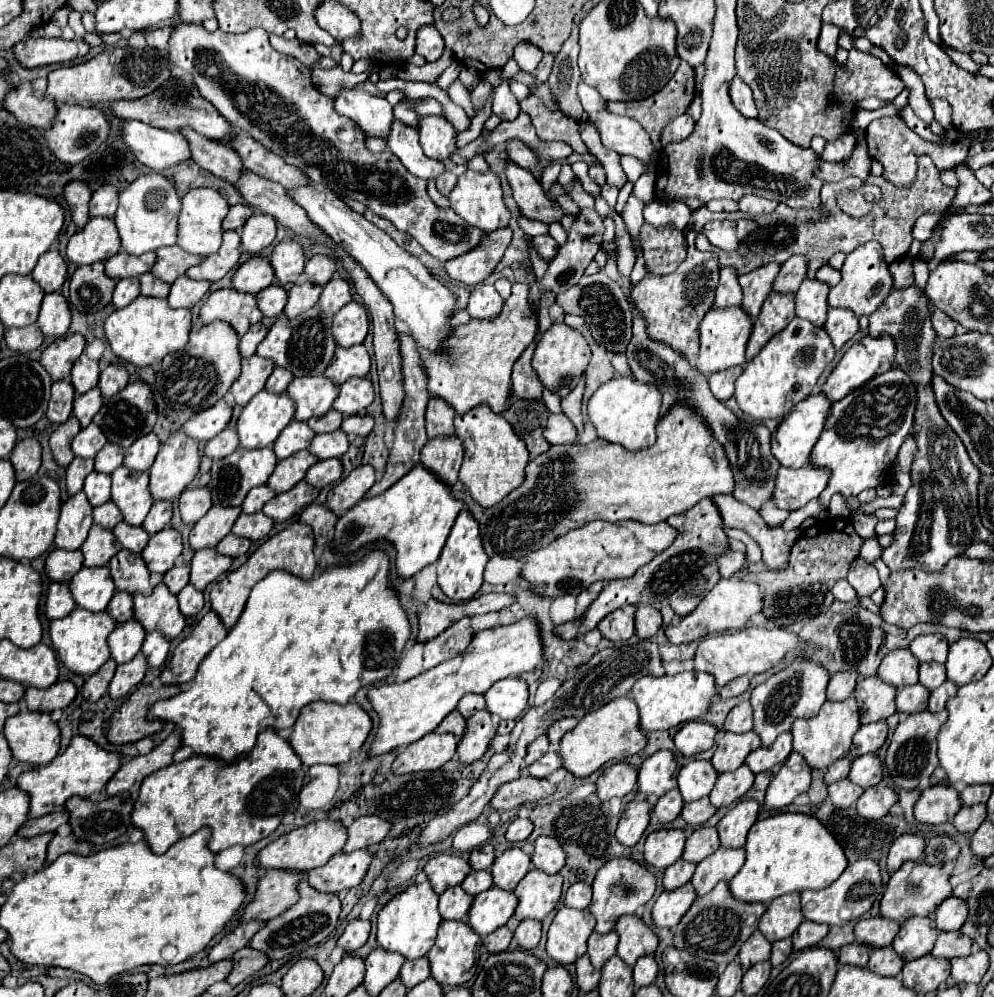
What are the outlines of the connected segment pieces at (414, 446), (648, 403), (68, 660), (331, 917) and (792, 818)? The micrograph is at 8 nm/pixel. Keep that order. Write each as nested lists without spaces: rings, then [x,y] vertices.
[[[400,334],[398,336],[400,342],[400,356],[402,356],[402,378],[404,378],[404,402],[400,408],[398,418],[394,420],[394,446],[390,450],[390,458],[388,458],[388,466],[384,472],[384,478],[380,482],[376,482],[366,494],[364,498],[372,498],[382,494],[384,490],[388,490],[394,482],[398,482],[408,470],[412,470],[418,460],[420,460],[420,450],[426,444],[426,428],[424,428],[424,410],[426,410],[426,402],[428,402],[428,376],[426,376],[426,368],[422,364],[422,356],[416,348],[416,342],[408,336],[408,334]]]
[[[618,376],[604,382],[588,400],[588,418],[596,426],[602,440],[618,442],[628,450],[640,450],[656,440],[656,424],[660,420],[662,396],[654,384],[644,384],[630,376]]]
[[[74,608],[72,614],[68,614],[60,620],[52,620],[50,622],[50,638],[52,638],[52,646],[58,654],[58,660],[72,674],[78,674],[78,676],[94,674],[110,658],[106,638],[114,630],[114,626],[116,626],[116,622],[106,612],[94,614],[94,612],[88,612],[84,608]]]
[[[304,878],[300,882],[300,900],[292,908],[282,912],[278,918],[272,918],[260,932],[256,932],[254,938],[250,940],[250,946],[266,952],[270,958],[292,958],[308,950],[310,946],[324,942],[336,930],[340,910],[342,910],[342,902],[338,894],[316,892],[316,888],[312,888]]]
[[[776,814],[758,820],[748,832],[744,850],[746,862],[728,882],[732,896],[740,902],[768,904],[790,892],[822,890],[830,886],[848,866],[844,850],[834,836],[814,816],[806,814]]]

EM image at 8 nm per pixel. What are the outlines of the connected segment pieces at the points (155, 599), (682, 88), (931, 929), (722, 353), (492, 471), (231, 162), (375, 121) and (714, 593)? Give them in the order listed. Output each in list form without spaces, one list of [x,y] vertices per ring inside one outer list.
[[[158,584],[150,596],[134,596],[134,620],[138,620],[146,632],[158,630],[168,640],[176,638],[186,626],[176,596],[170,594],[164,584]]]
[[[682,62],[680,68],[676,70],[676,74],[672,76],[672,80],[654,96],[648,96],[644,100],[632,100],[632,102],[608,102],[608,112],[612,114],[620,114],[620,116],[630,116],[634,120],[638,120],[642,124],[642,128],[650,134],[652,144],[656,144],[658,150],[662,150],[660,144],[660,132],[664,130],[664,126],[668,122],[672,122],[674,118],[682,116],[689,107],[695,95],[695,72],[694,68],[688,62]]]
[[[910,918],[900,926],[900,932],[896,934],[894,940],[894,950],[896,954],[908,962],[912,958],[922,958],[930,954],[934,948],[934,942],[938,938],[938,930],[928,918]]]
[[[742,306],[710,310],[700,322],[700,354],[696,360],[696,370],[708,376],[712,372],[718,372],[730,366],[744,366],[746,344],[748,344],[748,336],[752,334],[752,324],[754,320],[748,316],[748,312],[744,312]]]
[[[486,404],[456,416],[454,428],[456,436],[464,444],[464,464],[460,468],[458,480],[470,490],[472,498],[482,508],[496,506],[500,500],[504,500],[504,496],[524,482],[524,468],[530,462],[526,444],[514,434],[512,426],[502,416],[494,414]]]
[[[190,128],[180,130],[180,134],[184,134],[186,140],[190,142],[192,158],[200,168],[204,168],[228,182],[236,180],[236,176],[240,176],[240,172],[246,172],[246,168],[240,160],[240,154],[230,144],[208,140],[208,138],[192,132]]]
[[[360,88],[342,90],[336,96],[336,112],[354,120],[366,136],[374,136],[384,142],[392,130],[392,106],[384,98],[372,96]]]
[[[722,578],[708,594],[706,598],[698,604],[694,612],[684,616],[678,626],[668,626],[666,636],[672,644],[686,644],[694,640],[702,640],[710,634],[720,634],[724,630],[740,630],[746,626],[746,622],[762,612],[764,602],[762,602],[762,592],[758,584],[746,582],[746,580],[736,580],[736,578]]]

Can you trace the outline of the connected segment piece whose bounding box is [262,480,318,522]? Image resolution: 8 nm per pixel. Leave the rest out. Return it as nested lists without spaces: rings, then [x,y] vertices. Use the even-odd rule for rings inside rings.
[[[300,480],[294,488],[290,488],[284,494],[276,494],[268,504],[264,504],[262,512],[266,516],[270,516],[274,522],[286,522],[294,514],[298,514],[304,506],[314,502],[316,496],[318,496],[318,488],[314,488],[314,486],[306,484],[304,480]]]

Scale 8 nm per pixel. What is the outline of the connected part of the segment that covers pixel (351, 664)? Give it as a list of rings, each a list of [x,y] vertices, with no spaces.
[[[376,548],[376,550],[368,550],[364,554],[362,560],[358,562],[350,562],[350,564],[338,564],[338,566],[330,566],[326,568],[318,578],[312,578],[312,580],[300,580],[298,576],[292,576],[290,572],[284,572],[284,570],[274,570],[270,572],[266,578],[262,578],[250,592],[250,598],[246,602],[246,608],[242,612],[242,616],[238,618],[238,622],[230,628],[226,640],[218,642],[212,652],[202,660],[198,672],[196,672],[196,678],[194,682],[184,688],[180,694],[176,694],[174,698],[168,698],[168,700],[160,700],[156,702],[150,712],[148,712],[148,718],[150,720],[166,720],[166,722],[174,722],[176,726],[182,728],[182,744],[188,744],[194,748],[196,754],[210,754],[210,756],[216,756],[216,758],[222,758],[222,760],[234,760],[236,756],[240,754],[248,754],[254,744],[256,744],[256,736],[258,732],[262,732],[264,728],[288,728],[288,726],[294,726],[300,710],[310,704],[310,702],[316,702],[316,700],[324,700],[324,702],[334,702],[334,704],[348,704],[354,694],[364,688],[364,686],[370,686],[370,684],[376,684],[384,678],[388,678],[392,674],[392,670],[396,668],[402,652],[404,652],[404,646],[410,638],[410,618],[408,618],[408,612],[404,610],[402,602],[400,602],[400,596],[398,592],[390,586],[388,582],[388,574],[390,574],[390,558],[384,550]]]

